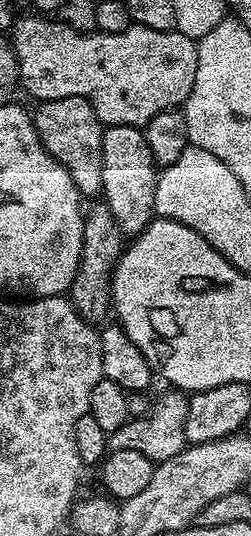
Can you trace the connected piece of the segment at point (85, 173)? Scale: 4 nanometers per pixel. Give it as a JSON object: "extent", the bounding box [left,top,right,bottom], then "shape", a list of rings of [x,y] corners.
{"extent":[35,98,105,195],"shape":[[[63,98],[39,103],[35,108],[36,131],[46,152],[50,152],[50,156],[54,156],[54,160],[58,160],[58,164],[70,172],[81,195],[99,195],[102,184],[102,136],[105,127],[92,105],[85,98]]]}

